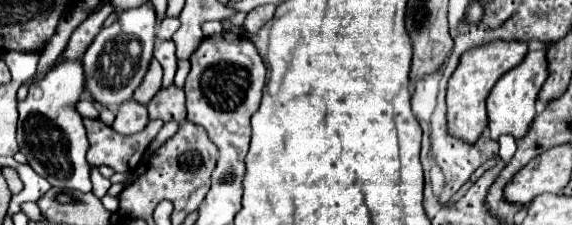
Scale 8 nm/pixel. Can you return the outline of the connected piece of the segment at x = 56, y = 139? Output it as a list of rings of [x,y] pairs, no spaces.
[[[81,59],[59,61],[39,83],[33,83],[29,87],[27,99],[17,103],[19,109],[17,141],[29,165],[51,185],[89,193],[91,167],[85,159],[87,135],[83,127],[83,117],[75,109],[83,91],[85,91],[83,61]]]

